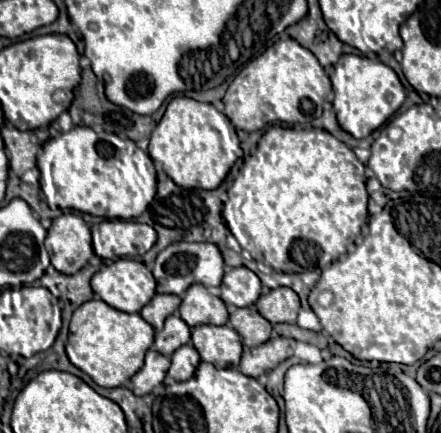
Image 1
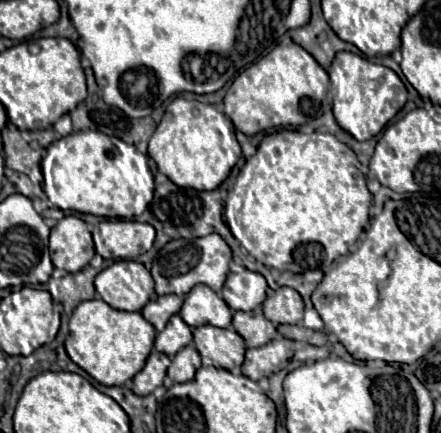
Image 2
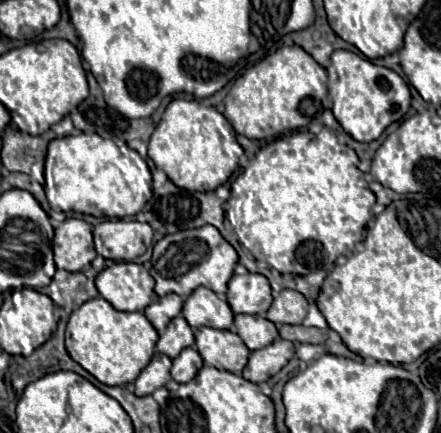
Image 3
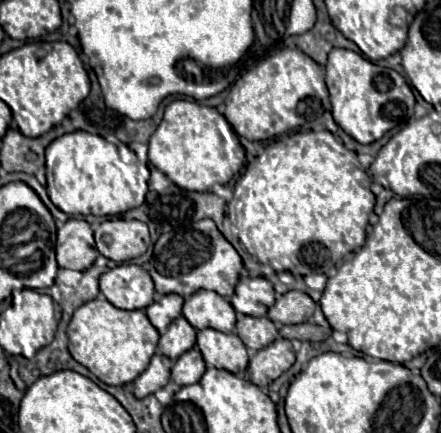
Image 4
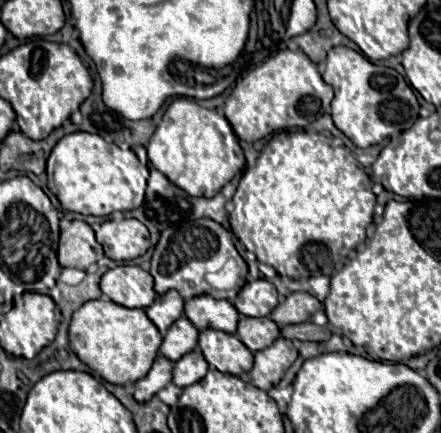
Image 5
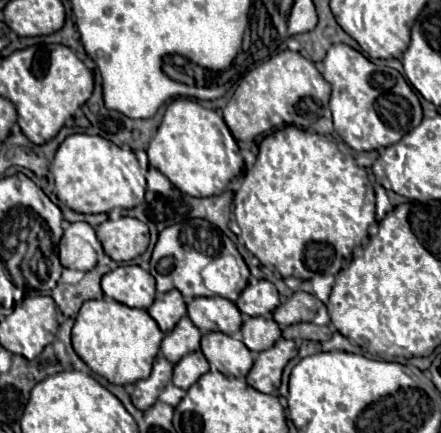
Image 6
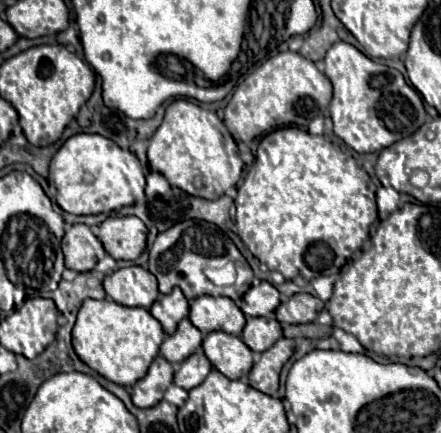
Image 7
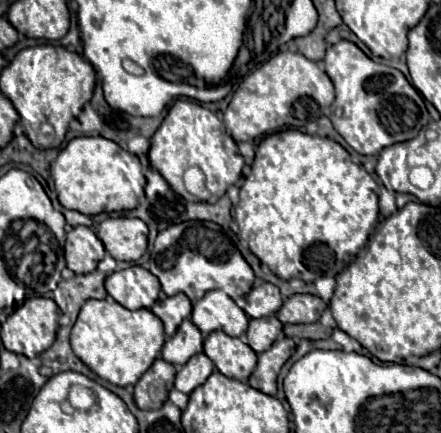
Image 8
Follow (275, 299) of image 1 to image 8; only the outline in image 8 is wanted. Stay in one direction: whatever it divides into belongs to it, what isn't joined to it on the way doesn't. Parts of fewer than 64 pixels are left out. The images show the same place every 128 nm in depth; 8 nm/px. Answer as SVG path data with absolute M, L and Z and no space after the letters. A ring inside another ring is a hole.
M294 294L288 300L284 300L276 316L282 324L308 324L308 322L318 322L324 308L326 308L326 302L318 296Z

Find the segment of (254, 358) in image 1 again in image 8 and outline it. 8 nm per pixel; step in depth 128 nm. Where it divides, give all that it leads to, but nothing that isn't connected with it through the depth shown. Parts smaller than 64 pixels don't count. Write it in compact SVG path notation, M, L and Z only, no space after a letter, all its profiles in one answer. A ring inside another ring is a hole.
M278 338L272 348L262 352L258 356L256 370L252 372L248 384L268 396L276 396L276 378L282 368L282 364L292 356L294 352L294 340L292 338Z

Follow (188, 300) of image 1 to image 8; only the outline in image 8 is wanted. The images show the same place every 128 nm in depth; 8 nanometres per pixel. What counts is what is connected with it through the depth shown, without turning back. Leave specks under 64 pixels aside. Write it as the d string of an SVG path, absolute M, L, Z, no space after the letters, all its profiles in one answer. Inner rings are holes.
M220 290L206 292L204 298L194 304L192 322L202 330L202 334L222 330L228 336L242 336L248 328L246 312Z

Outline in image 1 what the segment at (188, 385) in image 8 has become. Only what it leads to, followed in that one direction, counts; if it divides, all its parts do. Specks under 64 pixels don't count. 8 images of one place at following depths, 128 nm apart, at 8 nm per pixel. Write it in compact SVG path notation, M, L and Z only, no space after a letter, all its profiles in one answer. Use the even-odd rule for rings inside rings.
M184 344L172 354L172 366L168 370L168 376L174 380L188 380L194 376L196 368L200 364L200 356L192 344Z

